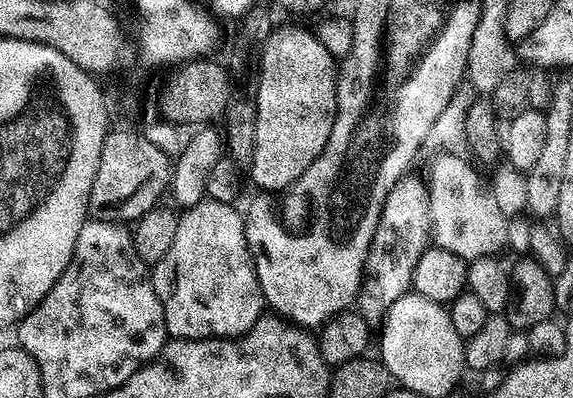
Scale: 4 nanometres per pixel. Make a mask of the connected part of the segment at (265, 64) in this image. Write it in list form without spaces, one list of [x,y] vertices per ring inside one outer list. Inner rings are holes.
[[[275,26],[263,45],[258,75],[258,96],[254,99],[254,119],[256,129],[254,155],[250,158],[248,170],[254,183],[266,193],[281,193],[293,185],[302,176],[304,169],[320,157],[328,137],[332,133],[334,113],[338,108],[336,59],[320,45],[317,36],[302,27]]]

